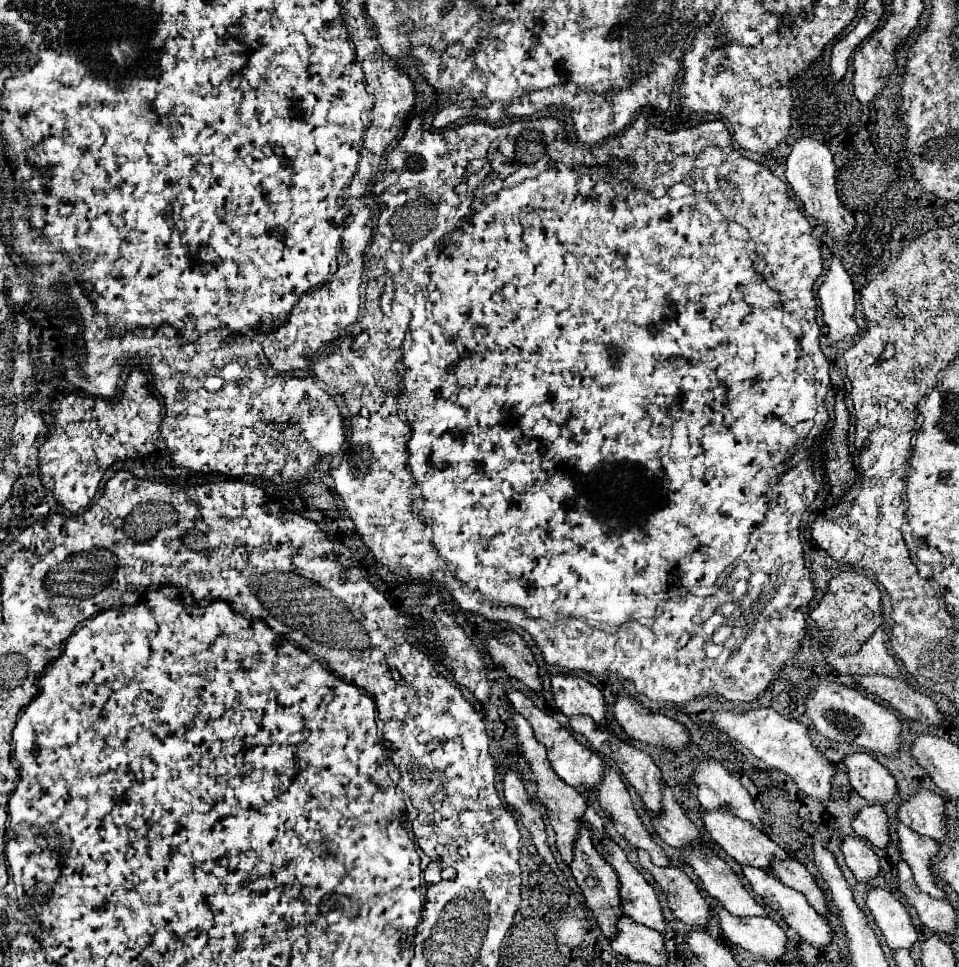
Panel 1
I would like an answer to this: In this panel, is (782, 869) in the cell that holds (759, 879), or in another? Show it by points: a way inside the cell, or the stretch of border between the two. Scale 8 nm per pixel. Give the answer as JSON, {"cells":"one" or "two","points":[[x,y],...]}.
{"cells":"two","points":[[770,870],[783,884],[801,892],[807,899],[807,902],[819,914],[824,915]]}

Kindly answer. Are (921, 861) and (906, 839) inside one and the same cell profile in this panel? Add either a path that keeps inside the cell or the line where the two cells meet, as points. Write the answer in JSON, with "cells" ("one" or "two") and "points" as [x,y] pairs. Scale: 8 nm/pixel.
{"cells":"one","points":[[911,852]]}

